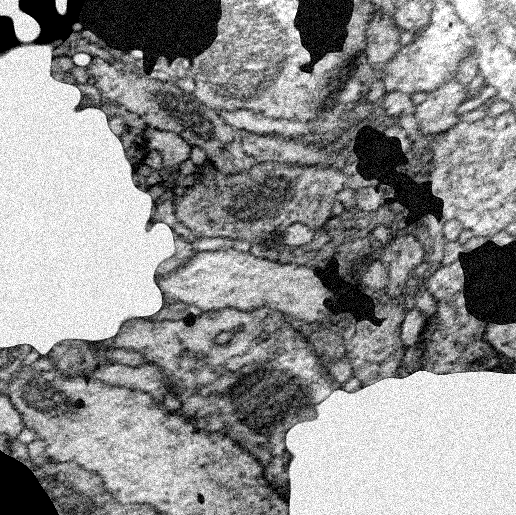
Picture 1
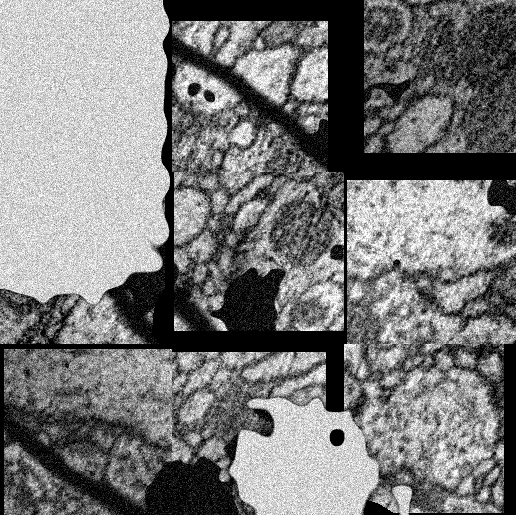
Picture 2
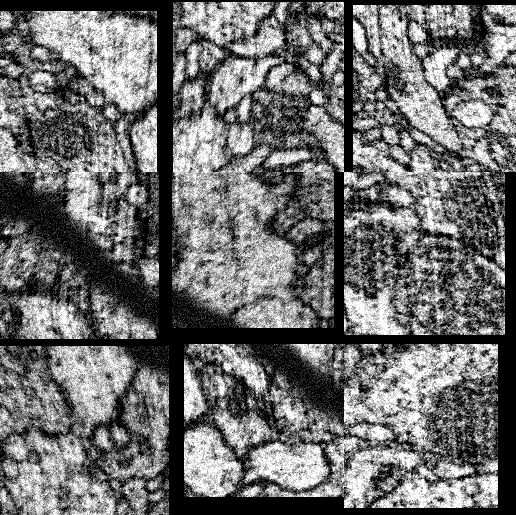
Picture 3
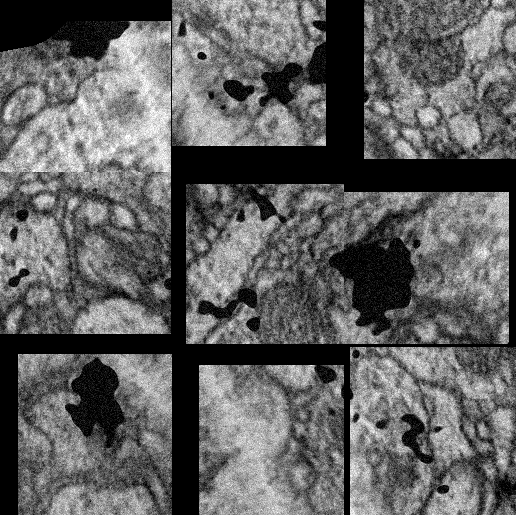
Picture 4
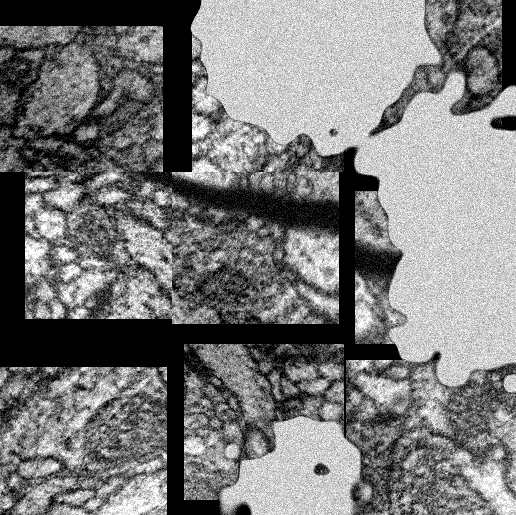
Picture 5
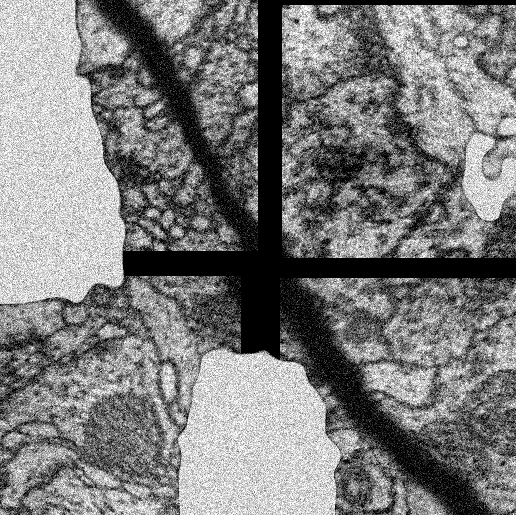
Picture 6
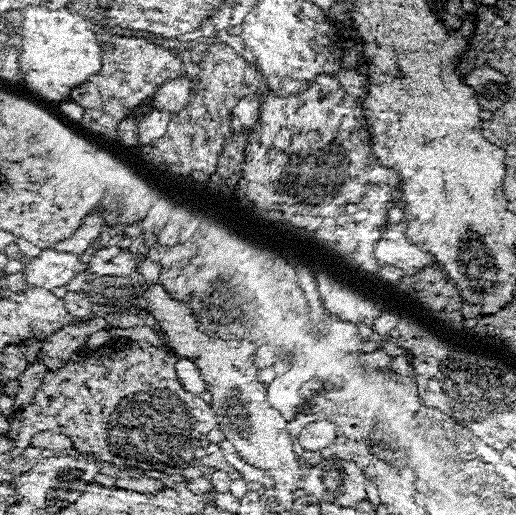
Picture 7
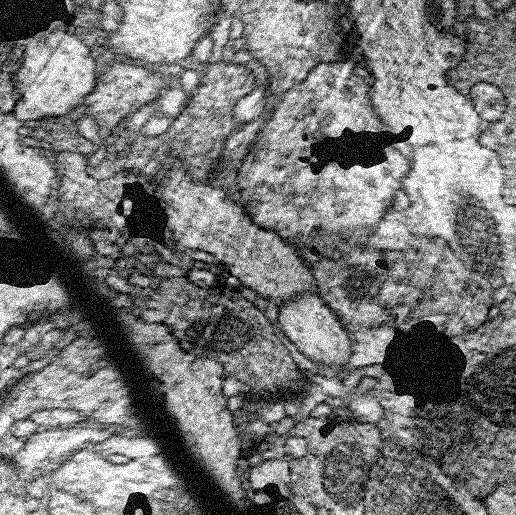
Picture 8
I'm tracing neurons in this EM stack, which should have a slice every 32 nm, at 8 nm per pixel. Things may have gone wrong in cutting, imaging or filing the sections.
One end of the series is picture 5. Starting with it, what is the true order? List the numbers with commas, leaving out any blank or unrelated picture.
5, 4, 8, 6, 3, 7, 2, 1

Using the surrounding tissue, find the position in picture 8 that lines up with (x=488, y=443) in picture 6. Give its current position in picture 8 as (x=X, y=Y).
(x=485, y=414)

